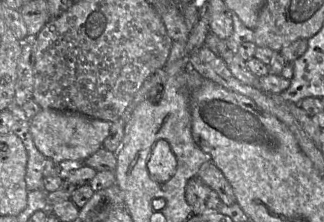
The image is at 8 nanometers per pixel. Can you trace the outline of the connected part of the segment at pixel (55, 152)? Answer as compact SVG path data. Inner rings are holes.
M42 109L30 120L29 131L35 146L47 159L56 163L82 163L103 147L111 123L74 111Z

